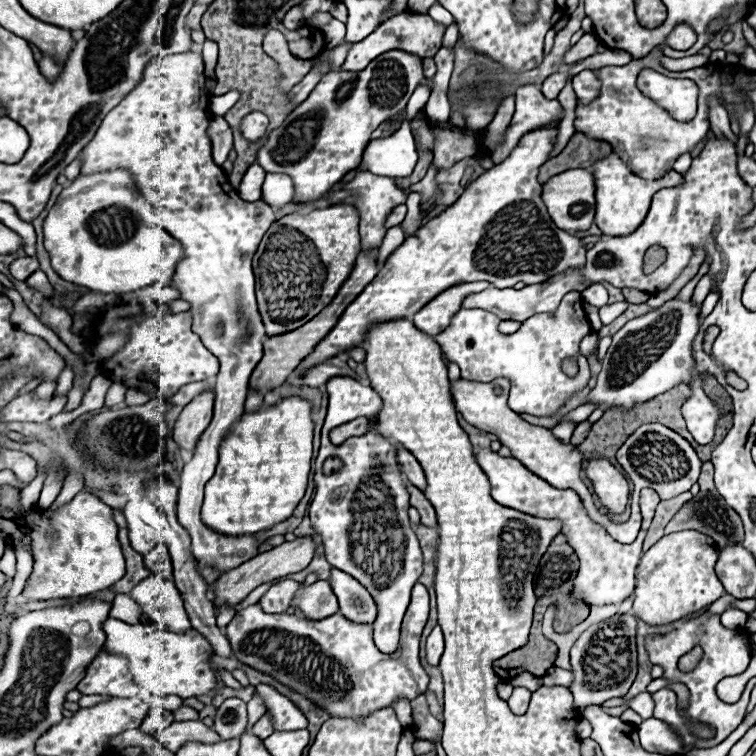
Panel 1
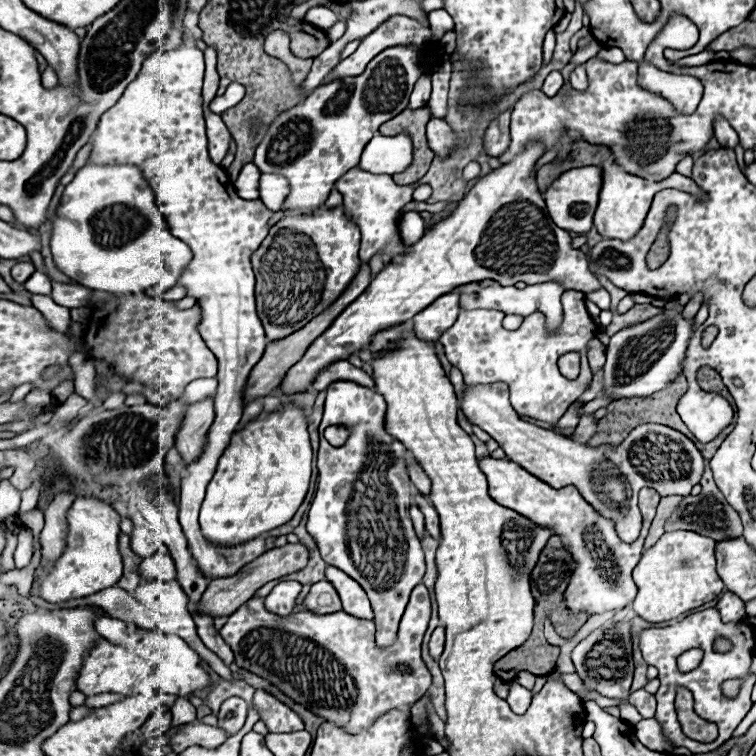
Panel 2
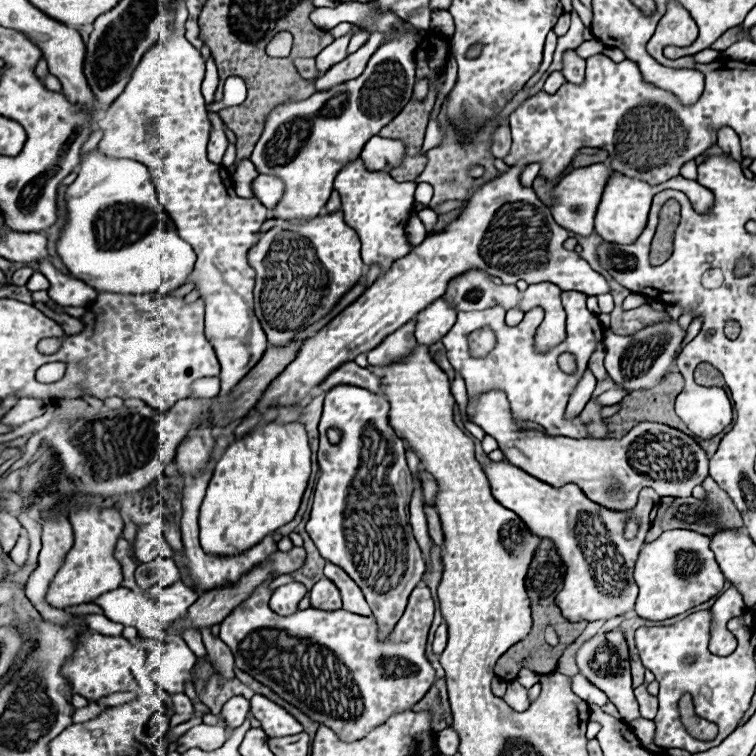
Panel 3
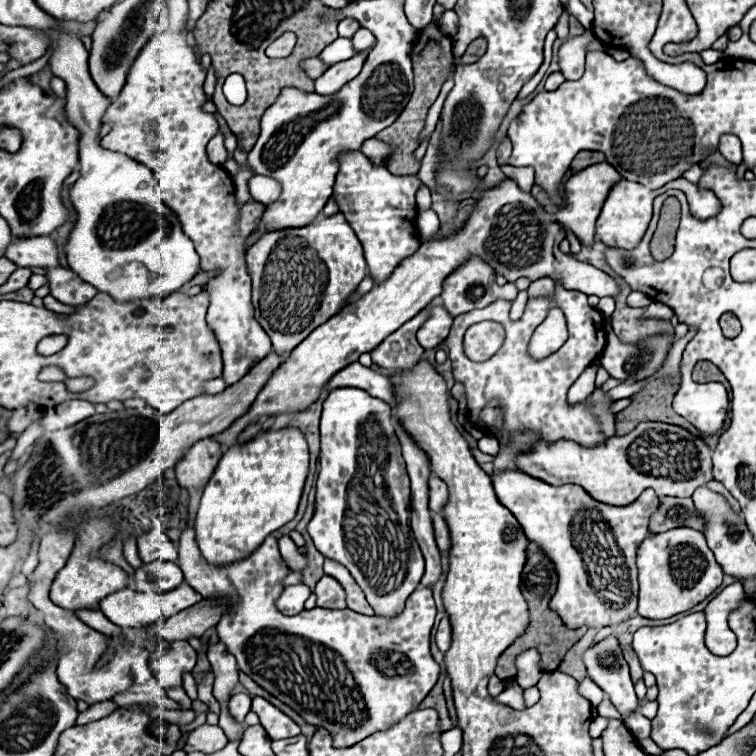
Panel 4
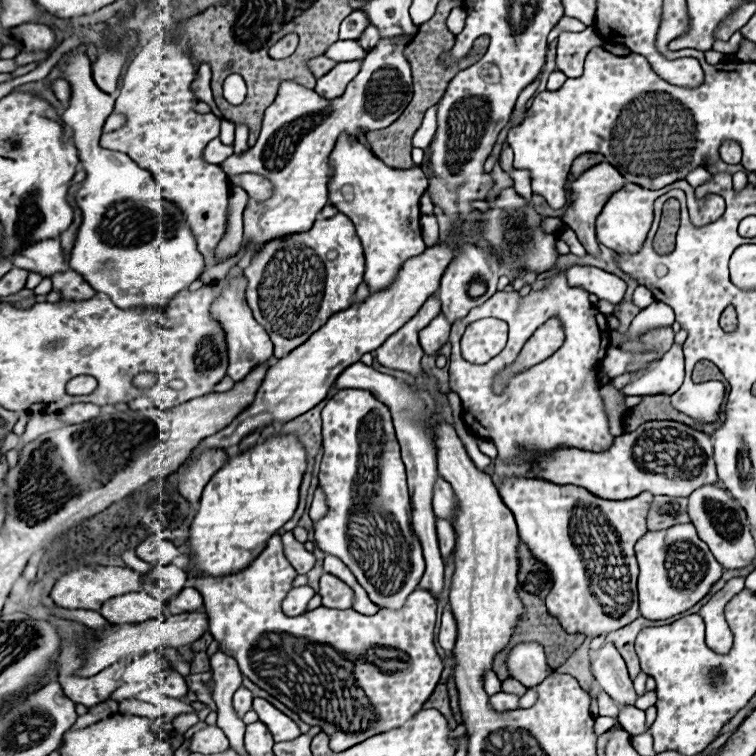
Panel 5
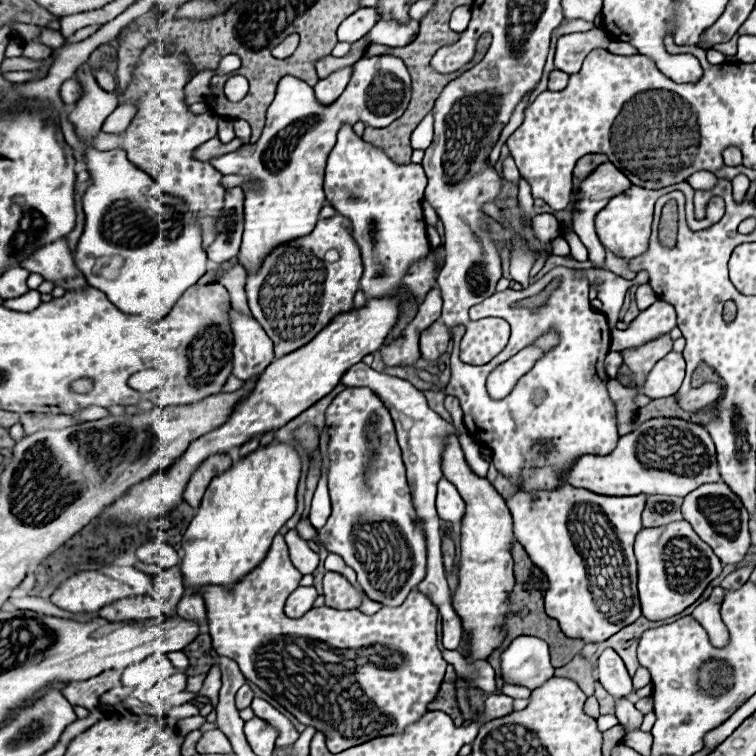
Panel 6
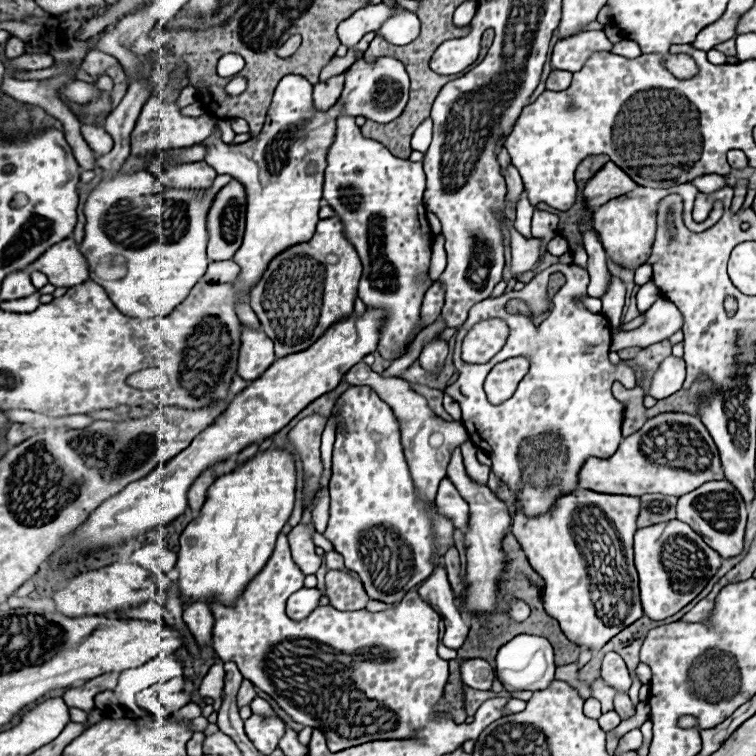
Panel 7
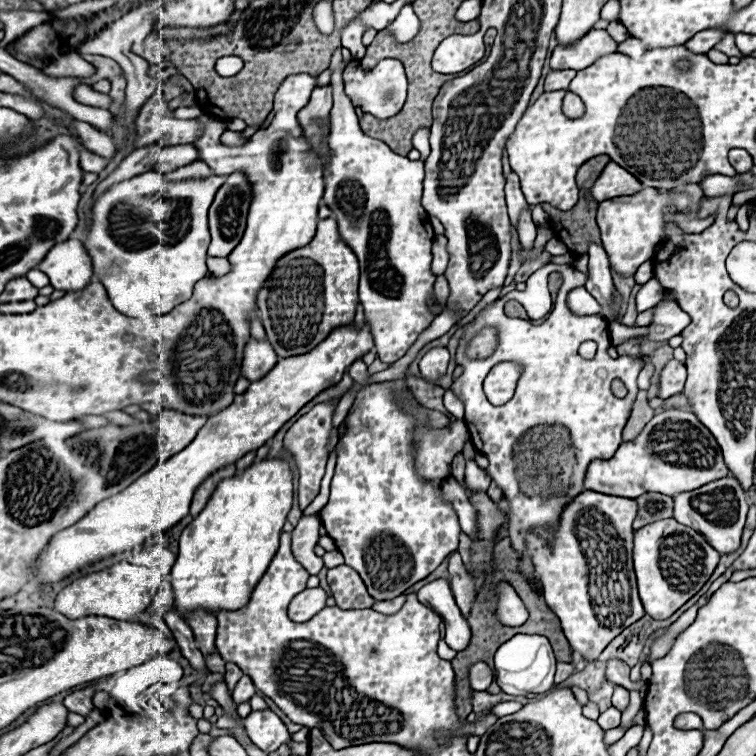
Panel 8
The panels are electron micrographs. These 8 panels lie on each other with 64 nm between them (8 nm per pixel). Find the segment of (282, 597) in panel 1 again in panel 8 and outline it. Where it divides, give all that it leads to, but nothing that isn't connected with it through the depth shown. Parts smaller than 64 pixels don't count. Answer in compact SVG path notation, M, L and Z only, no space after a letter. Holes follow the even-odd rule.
M306 588L304 592L296 594L288 606L288 616L294 622L306 622L326 606L328 594L322 588Z

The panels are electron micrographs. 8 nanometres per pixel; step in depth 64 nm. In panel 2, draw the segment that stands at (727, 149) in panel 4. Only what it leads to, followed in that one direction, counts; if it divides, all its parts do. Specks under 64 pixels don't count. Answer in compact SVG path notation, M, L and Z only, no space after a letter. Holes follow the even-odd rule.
M716 118L714 134L716 134L716 140L720 142L722 148L736 148L738 146L738 136L724 118Z

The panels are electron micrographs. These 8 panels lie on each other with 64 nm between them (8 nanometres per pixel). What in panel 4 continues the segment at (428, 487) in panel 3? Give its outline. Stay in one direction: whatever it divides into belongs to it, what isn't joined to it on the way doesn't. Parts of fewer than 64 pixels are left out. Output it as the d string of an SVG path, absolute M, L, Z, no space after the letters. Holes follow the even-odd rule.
M430 476L428 486L430 486L430 510L442 512L444 506L448 504L448 486L436 476Z

